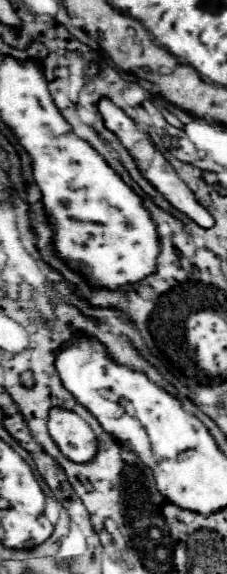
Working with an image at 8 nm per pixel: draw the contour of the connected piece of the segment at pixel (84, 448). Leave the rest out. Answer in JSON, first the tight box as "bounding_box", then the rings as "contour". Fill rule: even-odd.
{"bounding_box":[48,408,96,462],"contour":[[[50,408],[48,430],[66,458],[74,462],[88,462],[96,456],[96,436],[76,412],[66,408]]]}

